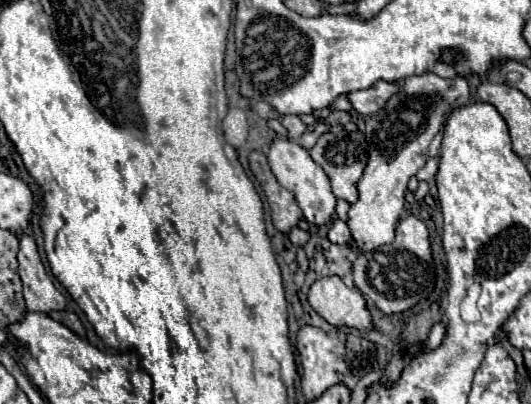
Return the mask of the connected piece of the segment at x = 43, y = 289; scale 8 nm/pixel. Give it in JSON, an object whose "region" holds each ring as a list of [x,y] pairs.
{"region":[[[30,235],[20,237],[18,275],[24,285],[24,301],[28,311],[50,313],[50,311],[62,311],[66,307],[66,299],[48,277],[44,263],[38,255],[36,243]]]}

